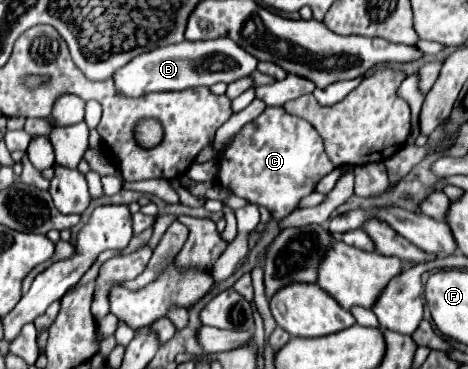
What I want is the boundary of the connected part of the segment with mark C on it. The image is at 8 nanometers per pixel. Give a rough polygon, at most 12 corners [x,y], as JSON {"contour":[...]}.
{"contour":[[274,106],[224,146],[218,184],[274,220],[330,174],[314,126]]}

